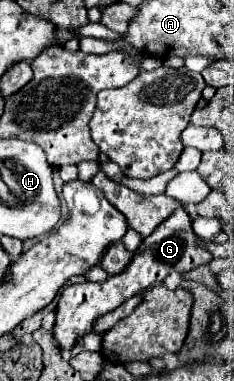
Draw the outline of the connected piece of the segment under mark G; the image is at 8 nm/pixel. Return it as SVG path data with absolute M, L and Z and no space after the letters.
M180 207L172 213L172 217L168 217L168 221L164 221L164 225L158 225L154 229L152 235L144 237L138 251L134 253L132 261L128 263L128 267L122 273L110 275L106 281L102 283L74 283L70 287L66 287L58 299L58 309L56 309L56 327L54 327L54 339L58 343L60 349L68 349L72 347L82 335L90 333L94 321L116 309L118 305L122 305L126 299L138 295L140 291L148 289L154 283L164 281L164 277L172 271L178 273L186 273L190 269L194 269L196 265L208 263L212 261L212 255L202 249L198 243L196 233L192 231L192 219L188 217L188 213Z

